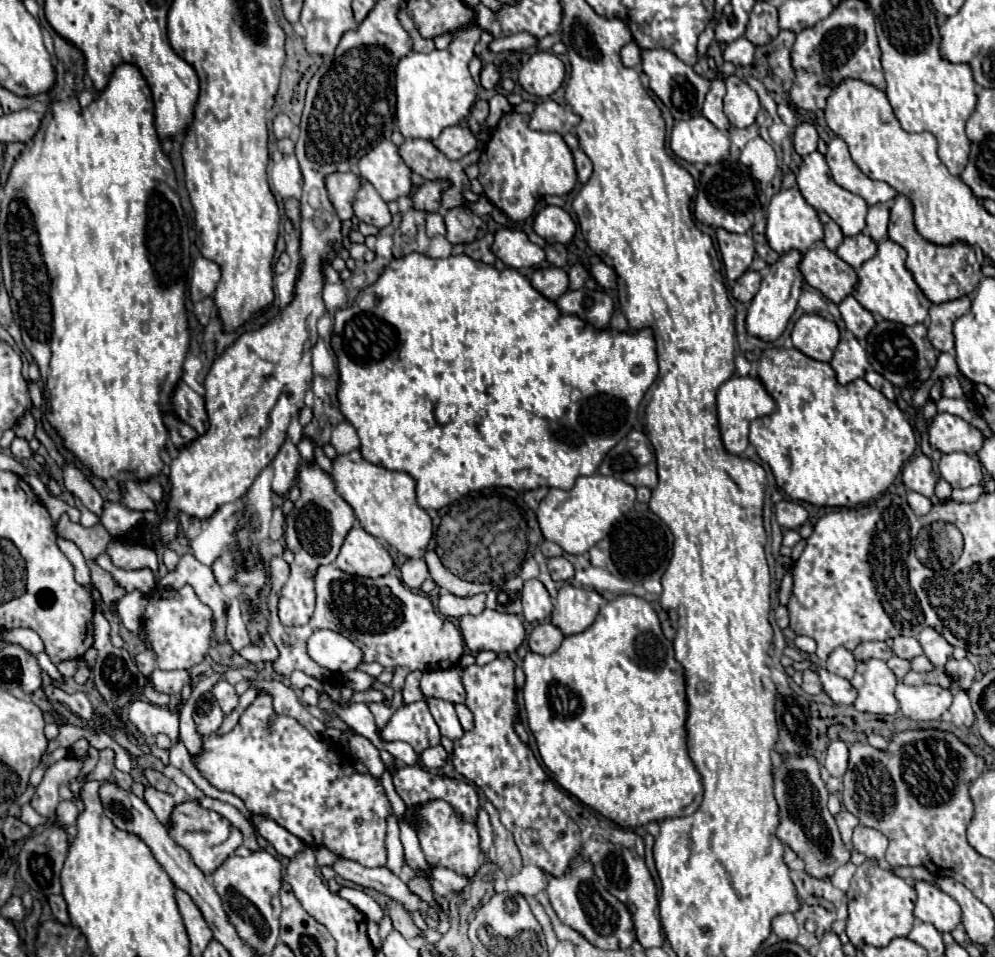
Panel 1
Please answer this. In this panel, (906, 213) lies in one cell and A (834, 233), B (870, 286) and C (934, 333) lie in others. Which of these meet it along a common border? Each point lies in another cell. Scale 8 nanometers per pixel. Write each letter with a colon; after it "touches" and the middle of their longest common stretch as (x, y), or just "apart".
A: apart
B: touches (910, 270)
C: touches (953, 299)

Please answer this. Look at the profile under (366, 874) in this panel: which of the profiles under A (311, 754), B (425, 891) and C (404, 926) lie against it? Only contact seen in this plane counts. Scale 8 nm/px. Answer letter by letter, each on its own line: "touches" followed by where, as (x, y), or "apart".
A: touches (361, 864)
B: touches (420, 896)
C: touches (388, 897)

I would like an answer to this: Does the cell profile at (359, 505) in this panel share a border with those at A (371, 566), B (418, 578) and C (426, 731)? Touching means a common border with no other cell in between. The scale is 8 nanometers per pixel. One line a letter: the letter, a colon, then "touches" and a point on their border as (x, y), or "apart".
A: touches (373, 535)
B: touches (413, 558)
C: apart

